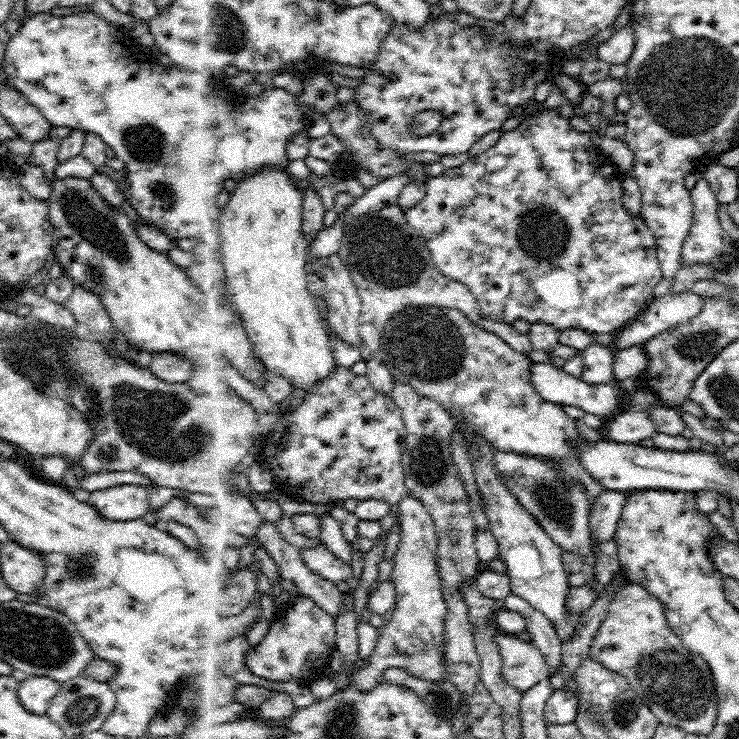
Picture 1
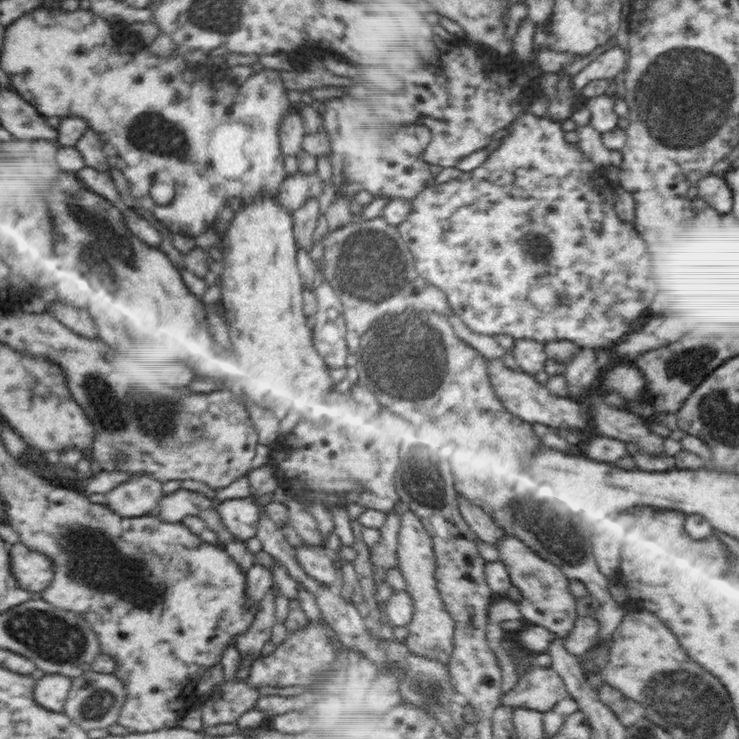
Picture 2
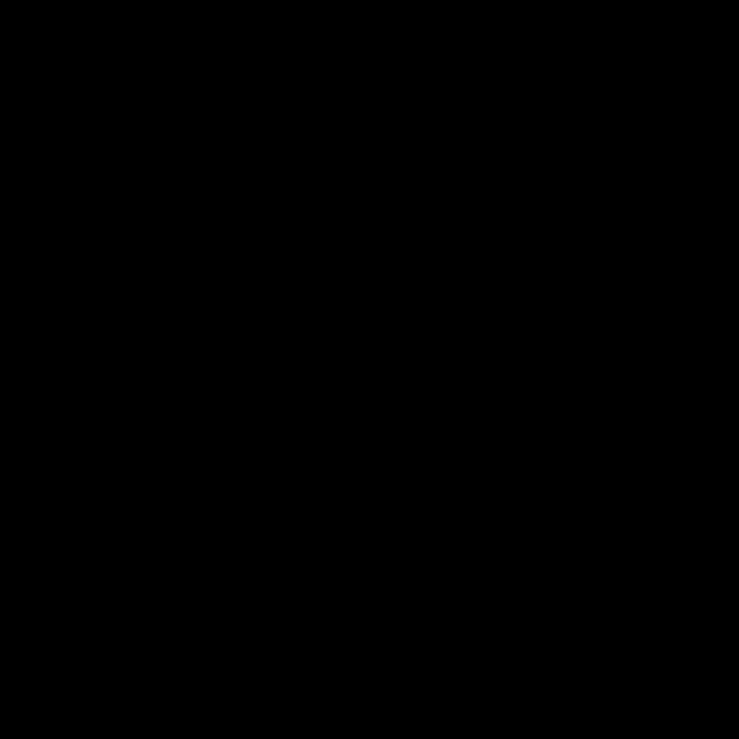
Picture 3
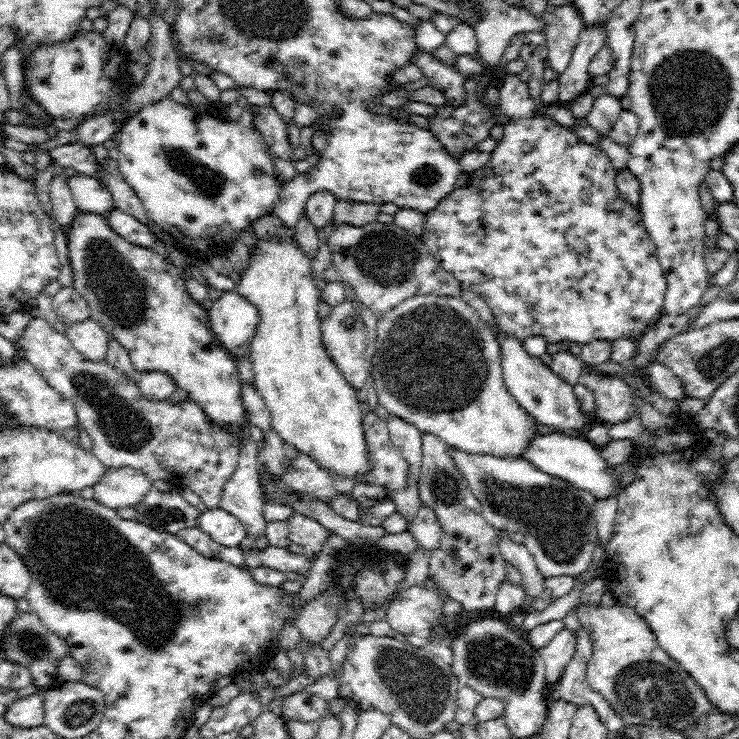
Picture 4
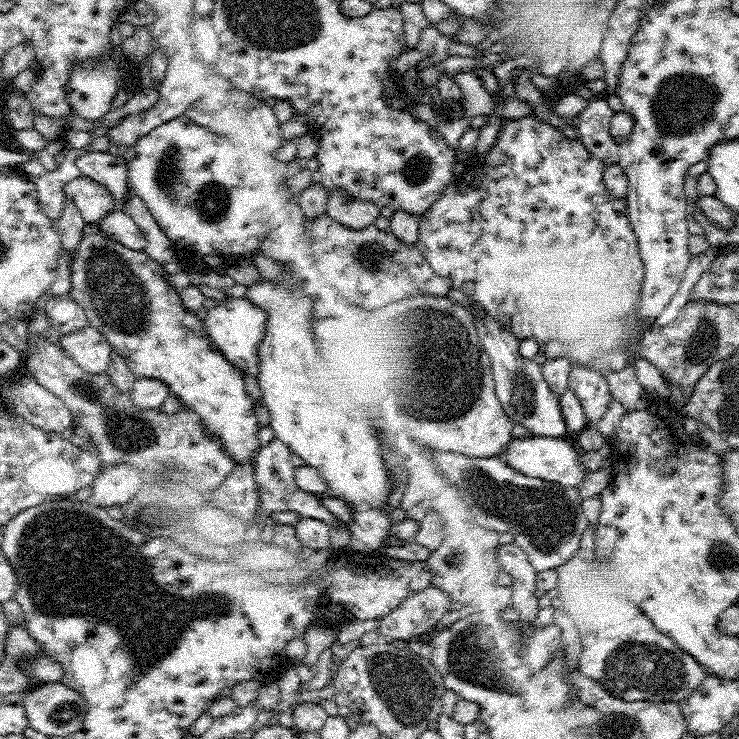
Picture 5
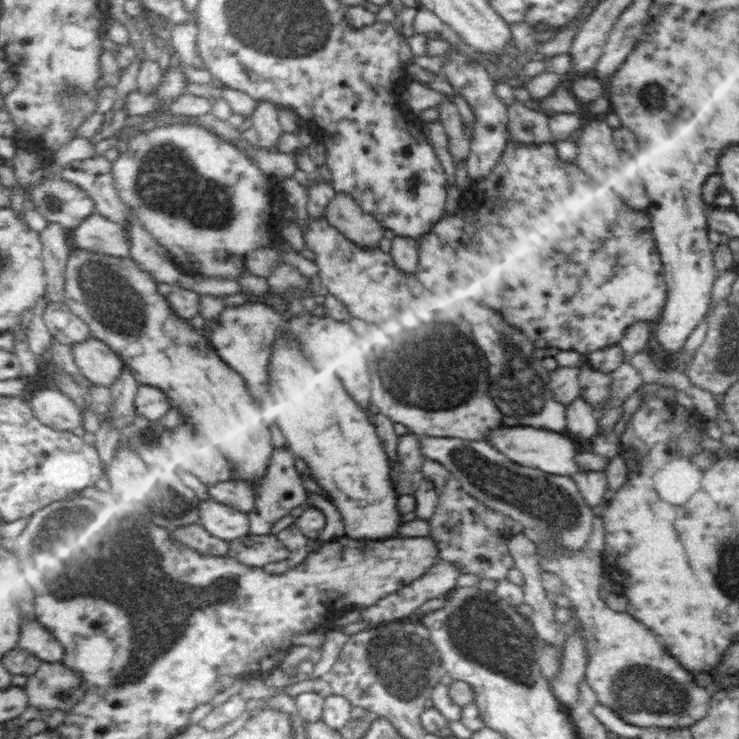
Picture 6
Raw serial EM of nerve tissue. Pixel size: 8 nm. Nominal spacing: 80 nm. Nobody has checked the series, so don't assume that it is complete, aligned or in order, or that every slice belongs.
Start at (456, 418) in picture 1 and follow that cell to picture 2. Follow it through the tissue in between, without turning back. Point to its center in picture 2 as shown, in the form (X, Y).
(549, 602)

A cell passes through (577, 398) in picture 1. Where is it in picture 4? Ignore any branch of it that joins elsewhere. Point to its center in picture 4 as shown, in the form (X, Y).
(553, 402)

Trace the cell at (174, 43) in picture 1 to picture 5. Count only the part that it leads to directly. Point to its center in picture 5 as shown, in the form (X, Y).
(264, 19)

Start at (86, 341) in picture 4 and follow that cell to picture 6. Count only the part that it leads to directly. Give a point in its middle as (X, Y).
(99, 364)

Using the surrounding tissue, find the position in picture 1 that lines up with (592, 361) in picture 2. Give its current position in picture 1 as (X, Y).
(608, 347)

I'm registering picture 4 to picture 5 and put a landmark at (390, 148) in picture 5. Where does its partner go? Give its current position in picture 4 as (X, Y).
(398, 157)

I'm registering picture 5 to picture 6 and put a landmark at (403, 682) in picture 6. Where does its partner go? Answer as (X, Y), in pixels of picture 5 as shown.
(404, 708)

